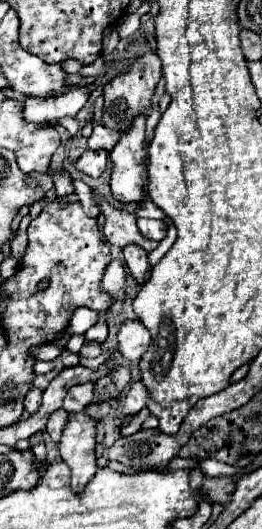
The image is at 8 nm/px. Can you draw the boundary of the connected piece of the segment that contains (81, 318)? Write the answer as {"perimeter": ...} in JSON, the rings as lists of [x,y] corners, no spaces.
{"perimeter":[[[76,308],[70,324],[68,324],[68,334],[84,334],[90,326],[94,326],[98,322],[98,316],[94,310],[90,308]]]}

